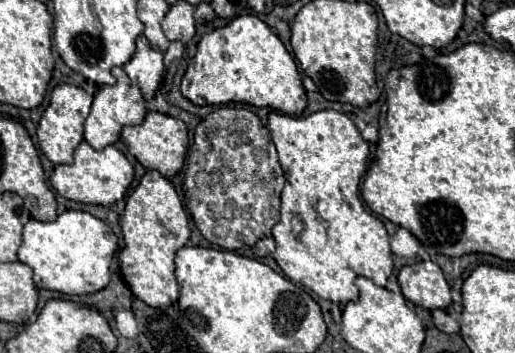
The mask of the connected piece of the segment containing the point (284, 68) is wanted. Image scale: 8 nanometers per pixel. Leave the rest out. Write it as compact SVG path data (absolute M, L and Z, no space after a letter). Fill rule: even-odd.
M236 16L230 24L204 34L196 56L186 68L180 92L192 104L242 102L256 108L272 108L290 116L300 116L308 104L298 68L280 38L256 16Z

